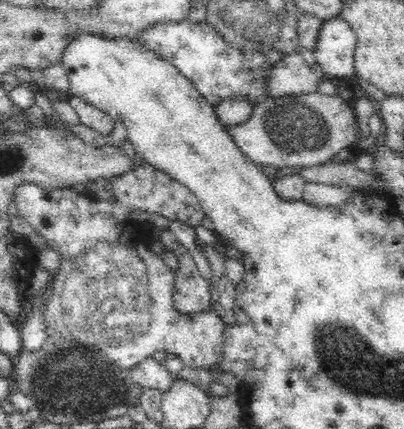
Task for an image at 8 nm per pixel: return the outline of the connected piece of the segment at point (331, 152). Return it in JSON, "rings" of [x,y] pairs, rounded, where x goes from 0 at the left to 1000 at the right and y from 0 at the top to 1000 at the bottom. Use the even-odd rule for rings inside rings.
{"rings":[[[713,219],[693,226],[658,224],[649,235],[629,245],[621,273],[594,291],[562,296],[569,319],[624,380],[668,389],[750,389],[777,392],[824,375],[844,350],[871,345],[886,326],[886,280],[876,263],[871,238],[832,221],[792,219]]]}

